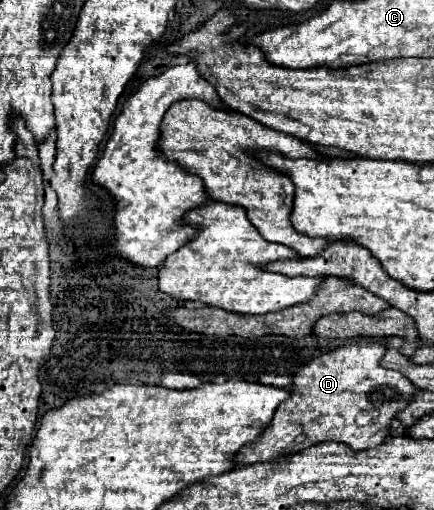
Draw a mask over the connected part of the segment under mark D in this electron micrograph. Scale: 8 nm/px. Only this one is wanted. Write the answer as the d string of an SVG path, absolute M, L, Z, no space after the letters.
M352 341L308 361L292 375L292 395L278 405L270 425L256 441L242 447L234 461L238 465L270 461L322 441L346 443L354 451L378 447L390 433L394 413L402 411L416 393L398 371L380 367L384 353L386 347L380 343Z

